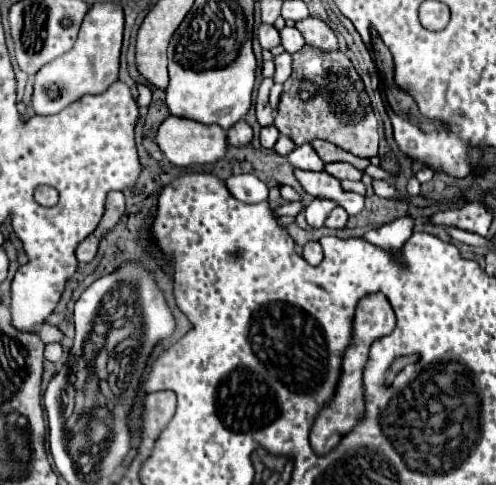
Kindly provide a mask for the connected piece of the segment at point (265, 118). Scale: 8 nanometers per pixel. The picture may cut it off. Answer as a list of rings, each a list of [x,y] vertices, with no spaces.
[[[270,77],[264,79],[260,89],[258,89],[258,97],[256,97],[256,117],[258,117],[258,123],[262,127],[274,123],[274,115],[272,115],[272,109],[268,105],[268,93],[270,93],[272,85],[274,85],[274,79],[270,79]]]

